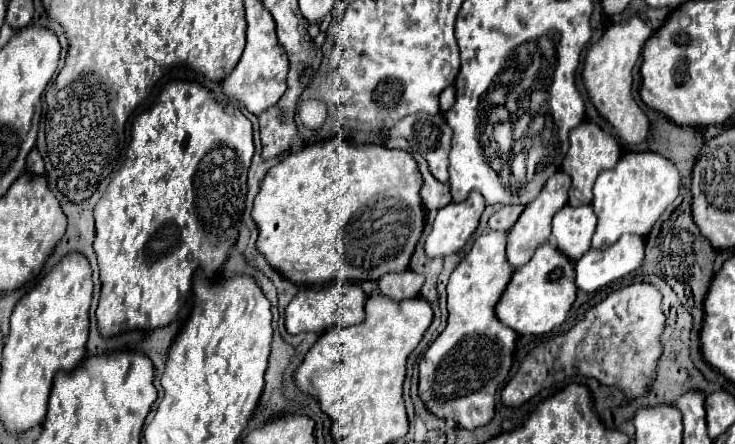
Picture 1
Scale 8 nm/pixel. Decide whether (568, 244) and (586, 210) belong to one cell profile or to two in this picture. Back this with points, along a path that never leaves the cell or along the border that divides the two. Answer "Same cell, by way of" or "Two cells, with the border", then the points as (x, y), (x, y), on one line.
Same cell, by way of (582, 238)

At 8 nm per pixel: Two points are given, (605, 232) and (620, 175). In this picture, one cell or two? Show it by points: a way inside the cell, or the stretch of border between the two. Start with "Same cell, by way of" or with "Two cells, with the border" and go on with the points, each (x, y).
Same cell, by way of (604, 221)

